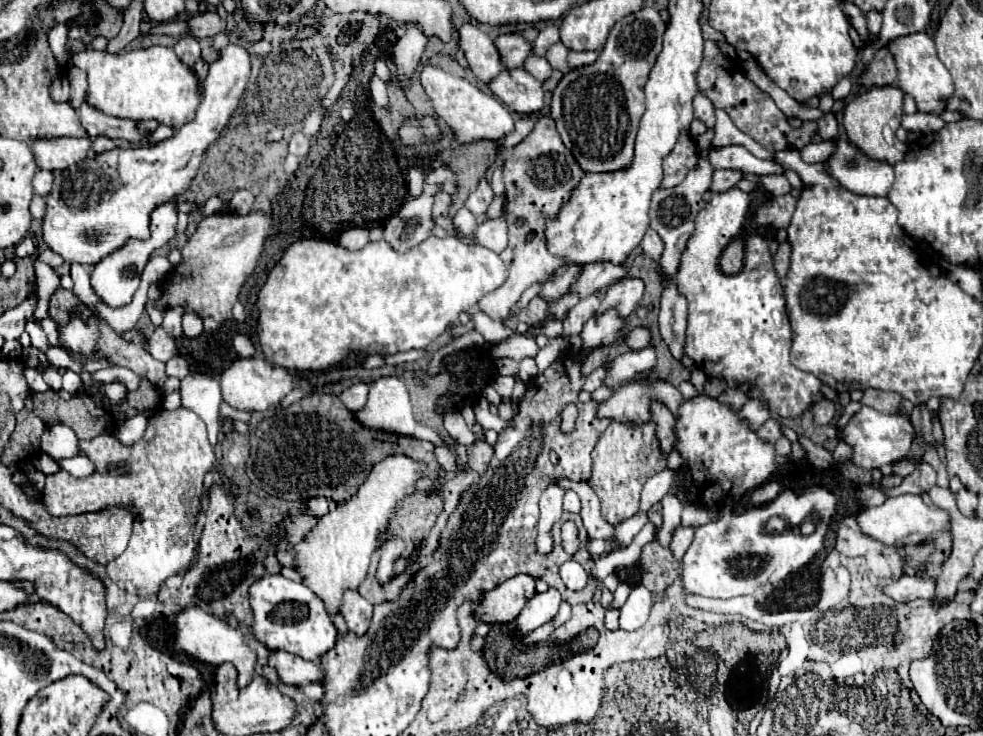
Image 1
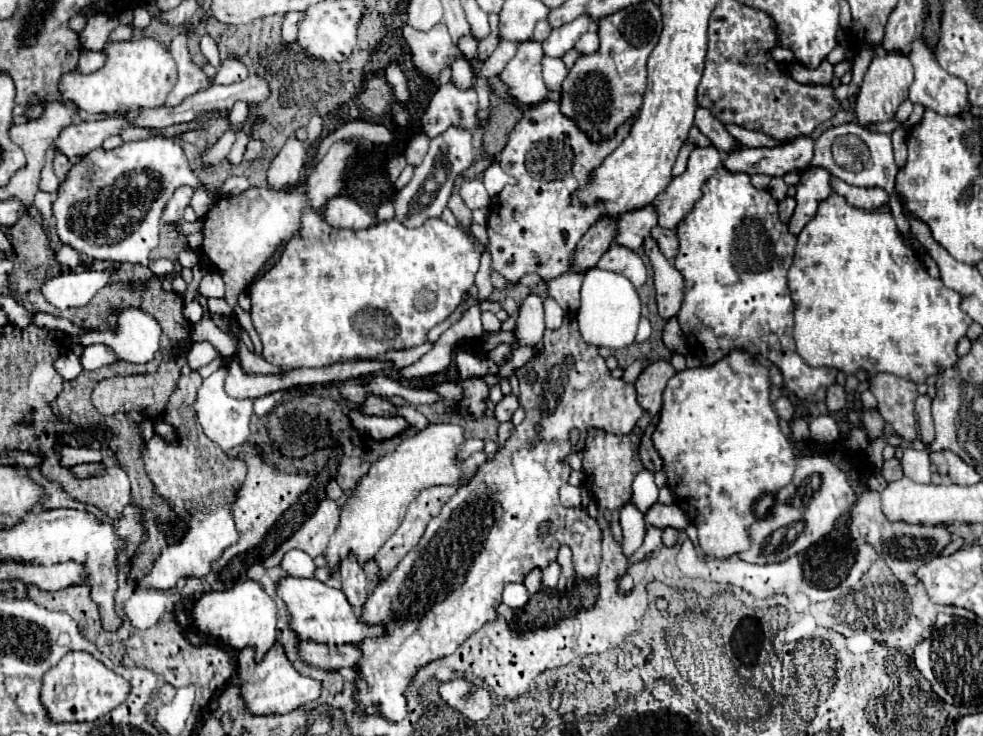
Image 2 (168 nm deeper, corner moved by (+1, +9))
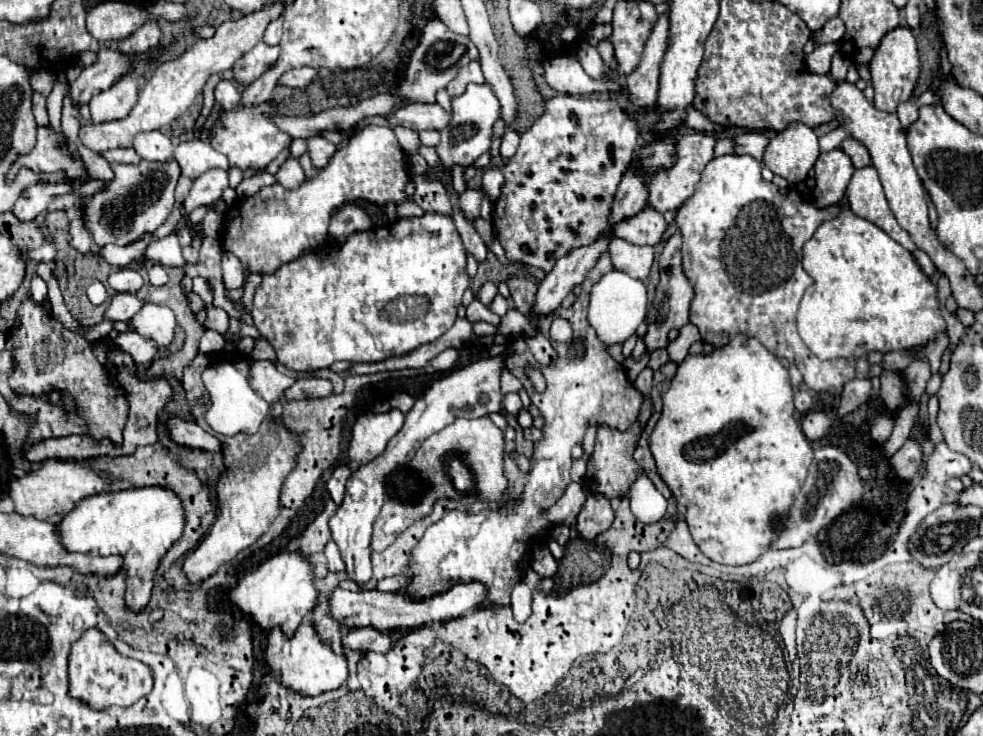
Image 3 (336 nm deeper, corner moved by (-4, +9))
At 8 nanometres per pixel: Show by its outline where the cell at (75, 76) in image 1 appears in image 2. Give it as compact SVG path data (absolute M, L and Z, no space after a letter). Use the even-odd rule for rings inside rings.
M84 50L84 52L80 54L80 60L78 60L76 70L78 70L80 74L90 74L90 72L96 72L98 68L102 68L104 62L106 62L104 52L88 52L88 50Z

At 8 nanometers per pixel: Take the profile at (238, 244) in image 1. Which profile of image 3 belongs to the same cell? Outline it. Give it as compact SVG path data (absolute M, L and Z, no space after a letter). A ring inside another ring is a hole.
M367 126L361 134L353 136L349 146L335 152L335 156L329 160L329 164L313 178L301 184L301 188L285 190L281 184L273 184L269 188L261 188L261 192L241 204L237 204L229 212L229 222L225 224L225 236L223 236L223 248L233 252L245 266L249 266L251 272L261 274L273 274L279 266L297 260L303 252L315 252L323 248L329 242L329 220L333 210L341 208L345 202L353 200L369 200L369 202L385 206L407 200L405 186L411 178L409 172L409 158L403 154L397 136L393 128L389 126Z

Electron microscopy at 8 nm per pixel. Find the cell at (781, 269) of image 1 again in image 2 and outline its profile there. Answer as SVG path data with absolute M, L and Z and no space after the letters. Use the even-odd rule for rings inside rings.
M808 168L796 186L796 208L788 222L790 234L798 236L804 224L812 220L812 216L816 214L818 204L826 200L830 194L830 174L822 168Z

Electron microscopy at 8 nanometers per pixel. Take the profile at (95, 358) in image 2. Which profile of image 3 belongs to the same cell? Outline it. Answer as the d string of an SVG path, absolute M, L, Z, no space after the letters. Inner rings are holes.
M133 330L119 334L115 340L117 340L117 344L121 344L121 348L125 348L125 352L129 352L133 356L133 360L137 364L151 362L153 356L159 352L157 342L153 338L145 338Z

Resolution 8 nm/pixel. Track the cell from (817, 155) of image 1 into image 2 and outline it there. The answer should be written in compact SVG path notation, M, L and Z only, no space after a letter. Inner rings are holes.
M800 136L780 148L740 148L722 160L730 172L784 176L788 172L806 168L814 154L814 140Z

